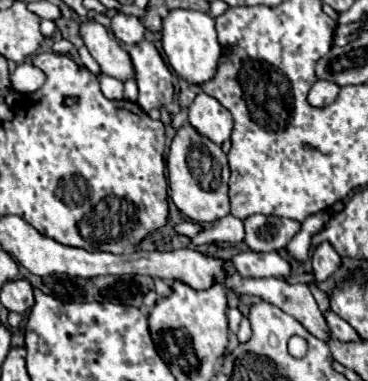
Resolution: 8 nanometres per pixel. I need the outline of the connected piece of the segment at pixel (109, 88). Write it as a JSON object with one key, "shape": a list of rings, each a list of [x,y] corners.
{"shape":[[[99,76],[99,84],[101,84],[101,92],[109,98],[109,100],[121,100],[123,98],[123,82],[111,76]]]}

